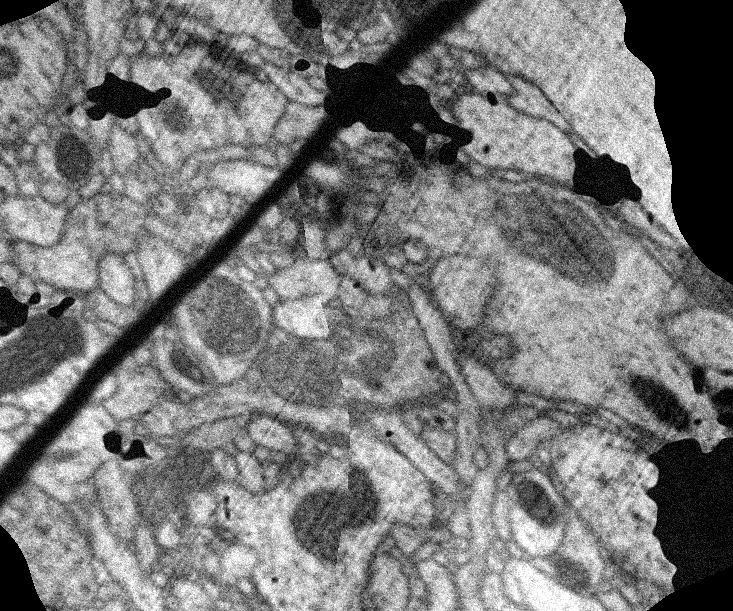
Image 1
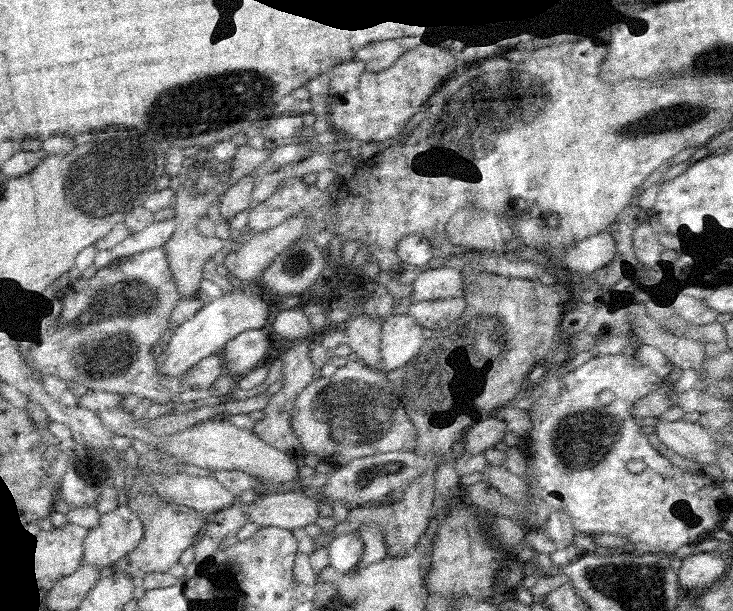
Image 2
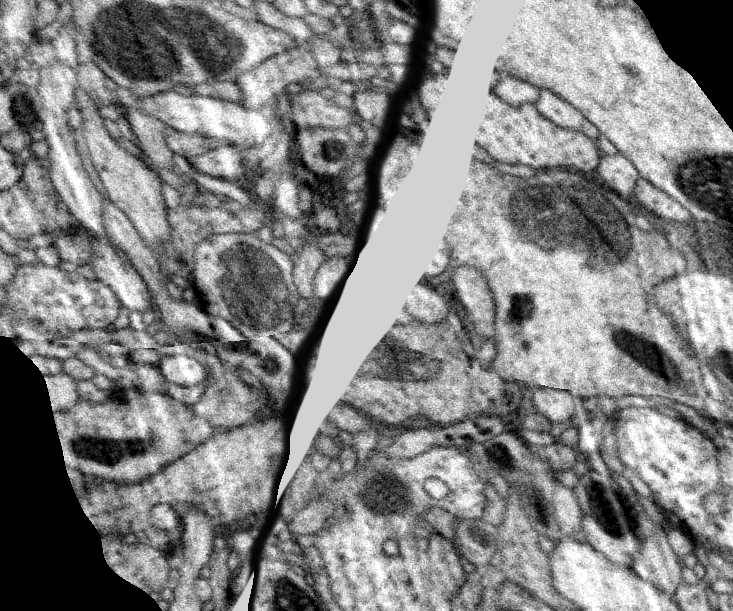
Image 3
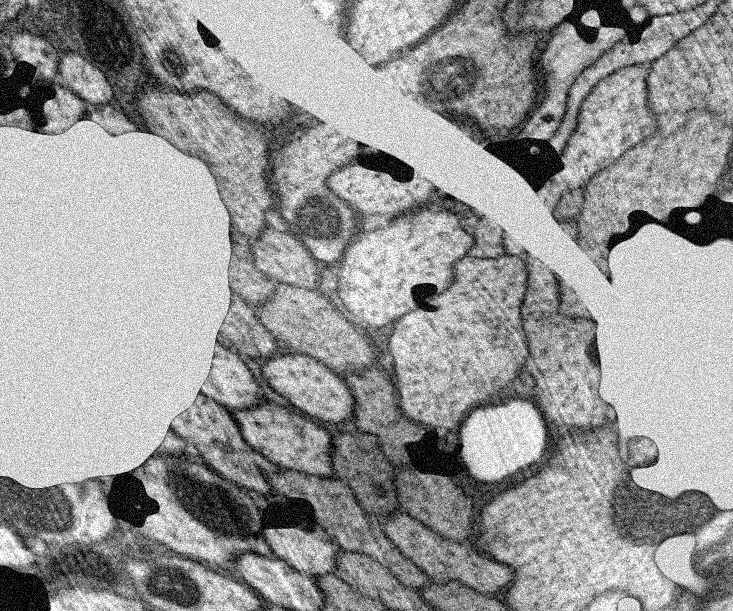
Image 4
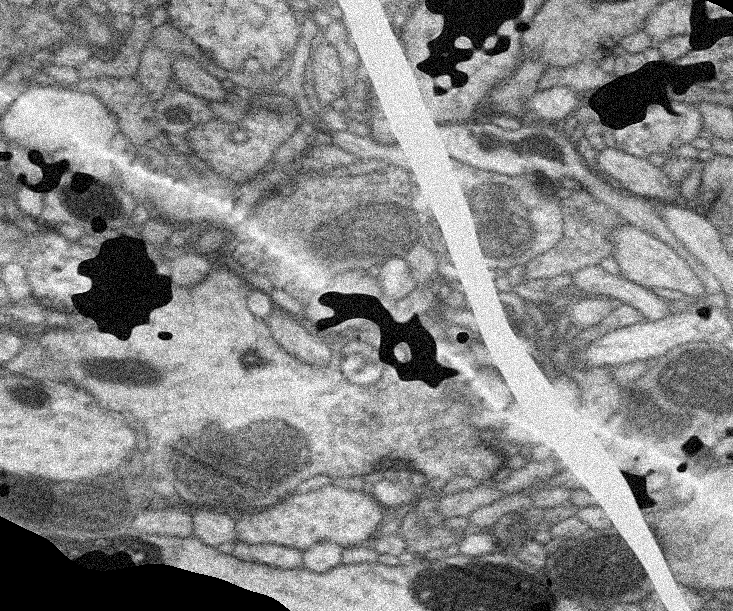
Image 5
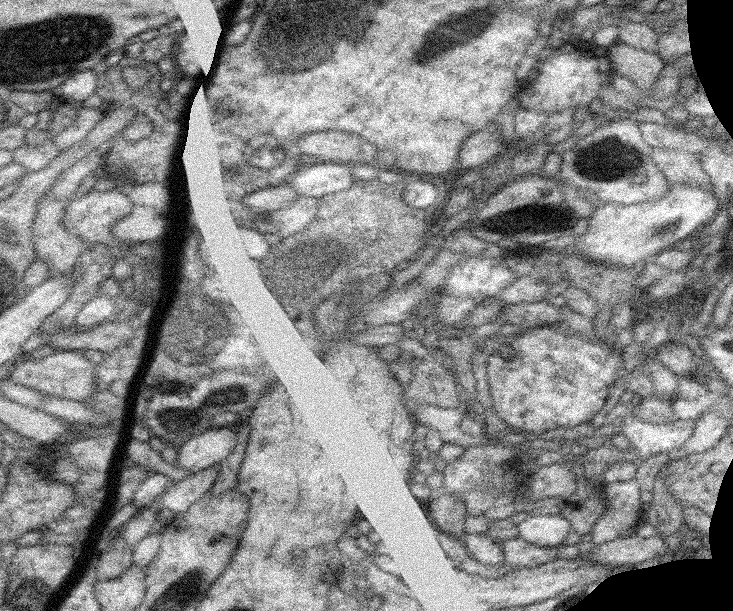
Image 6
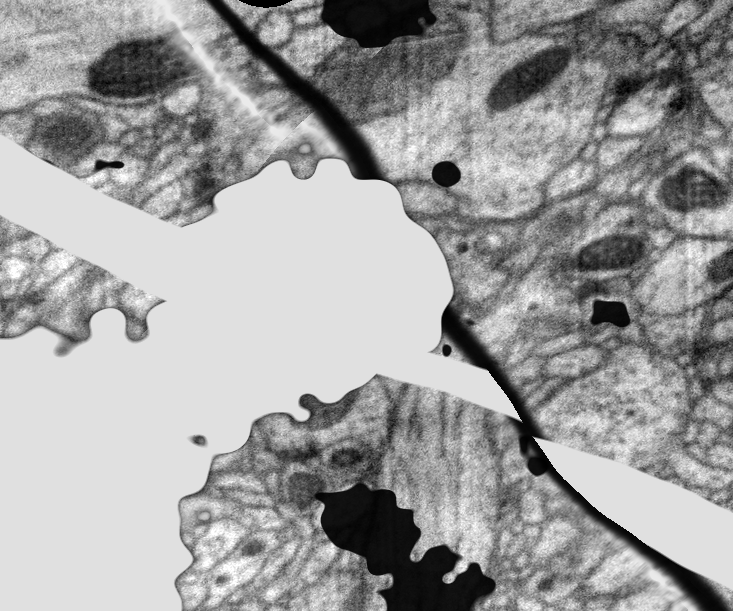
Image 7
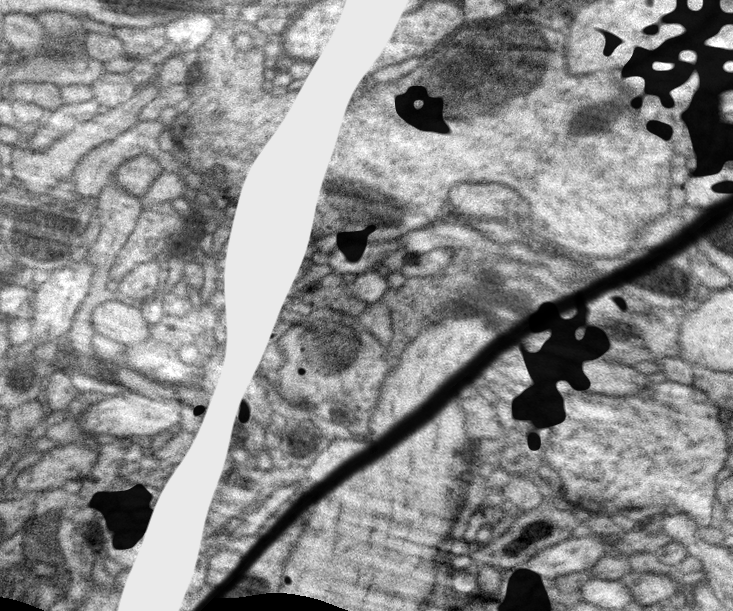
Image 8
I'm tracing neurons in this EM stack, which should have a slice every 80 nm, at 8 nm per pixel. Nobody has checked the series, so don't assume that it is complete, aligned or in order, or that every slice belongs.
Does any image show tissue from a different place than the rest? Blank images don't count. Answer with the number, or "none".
4

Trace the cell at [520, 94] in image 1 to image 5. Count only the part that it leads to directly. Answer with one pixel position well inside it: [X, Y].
[274, 554]

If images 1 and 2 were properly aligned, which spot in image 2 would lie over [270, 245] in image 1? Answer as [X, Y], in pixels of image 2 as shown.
[316, 335]

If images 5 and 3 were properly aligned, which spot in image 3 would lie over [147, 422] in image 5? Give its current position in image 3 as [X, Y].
[633, 291]

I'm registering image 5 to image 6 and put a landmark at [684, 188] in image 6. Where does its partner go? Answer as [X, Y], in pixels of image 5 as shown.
[33, 136]

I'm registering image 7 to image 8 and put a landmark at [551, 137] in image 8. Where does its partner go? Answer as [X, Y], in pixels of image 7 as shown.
[472, 118]

